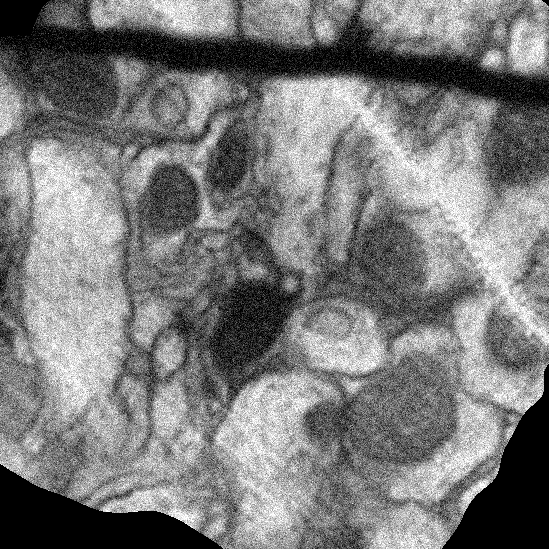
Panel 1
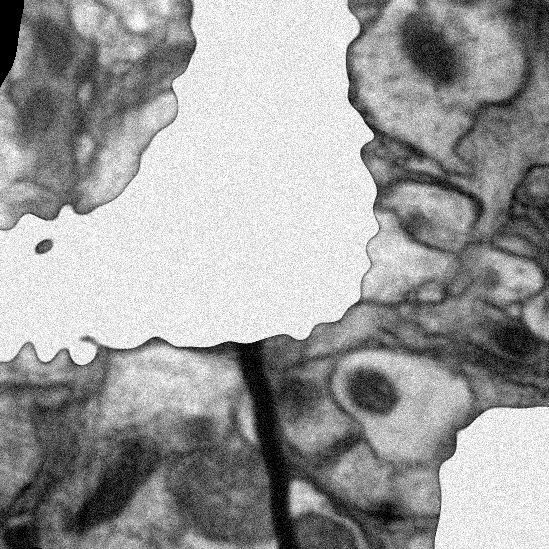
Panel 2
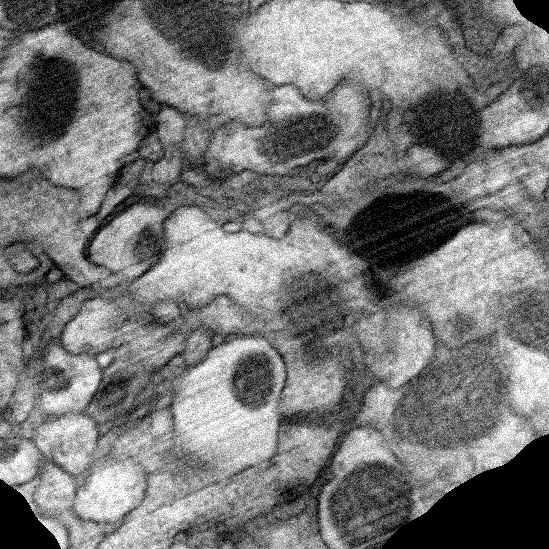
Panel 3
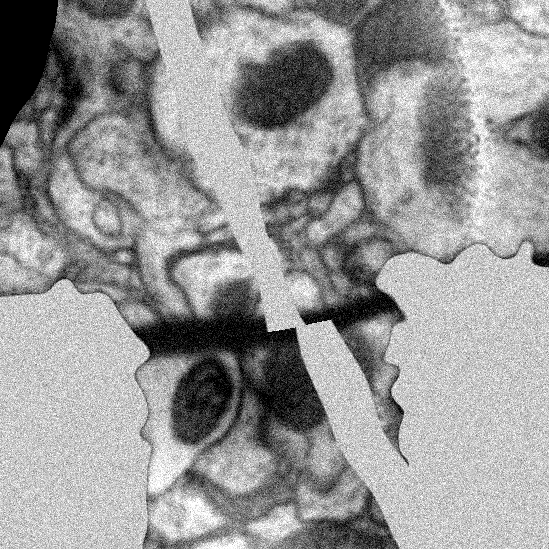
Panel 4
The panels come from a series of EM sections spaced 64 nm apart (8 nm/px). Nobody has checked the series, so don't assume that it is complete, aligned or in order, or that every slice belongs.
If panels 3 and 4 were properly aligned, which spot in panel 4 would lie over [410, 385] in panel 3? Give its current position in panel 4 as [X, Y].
[319, 524]

